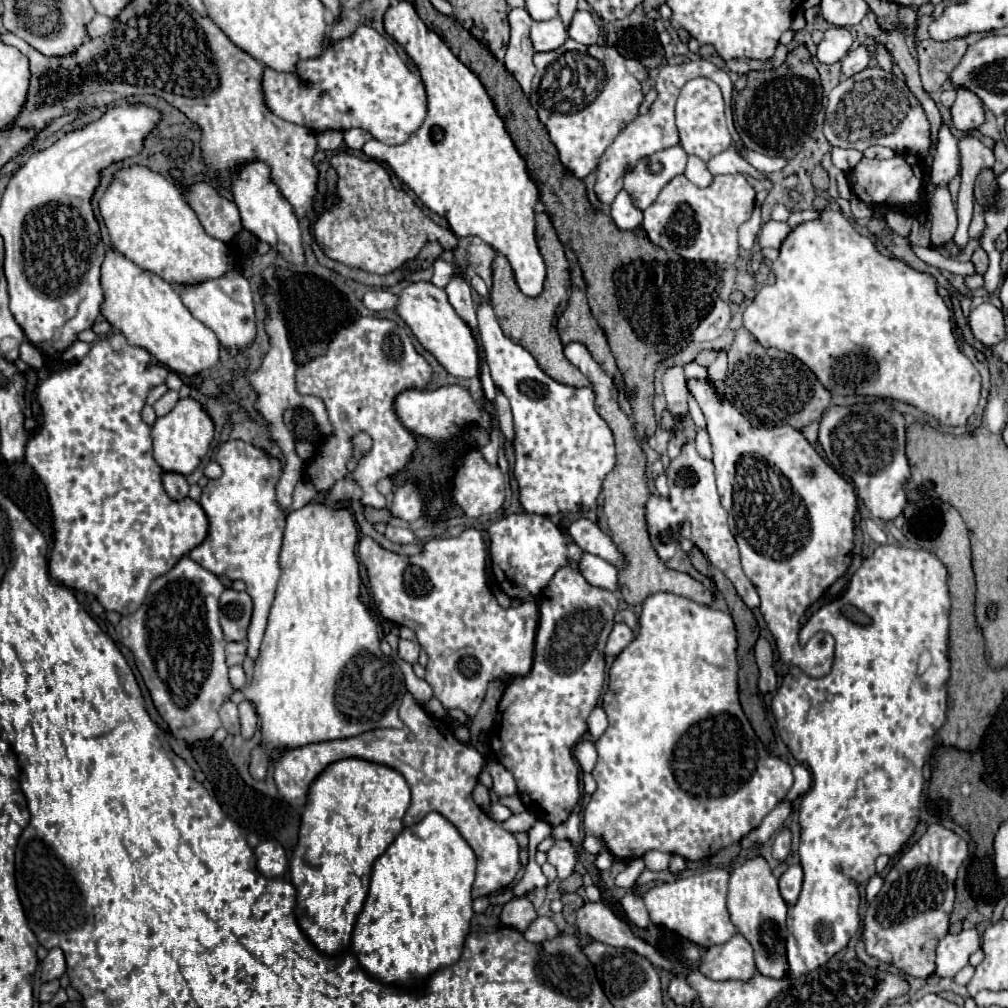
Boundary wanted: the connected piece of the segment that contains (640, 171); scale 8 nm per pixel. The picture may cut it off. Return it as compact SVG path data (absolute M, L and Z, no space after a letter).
M681 145L657 151L643 157L627 175L623 189L631 195L637 209L647 209L659 195L659 191L677 175L685 171L687 153Z

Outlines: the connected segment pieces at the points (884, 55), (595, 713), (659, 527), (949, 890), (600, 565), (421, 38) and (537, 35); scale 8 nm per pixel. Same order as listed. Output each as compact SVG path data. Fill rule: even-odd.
M877 45L877 61L879 61L879 67L885 69L885 71L891 71L891 65L893 65L893 57L891 53L883 47L883 45Z
M595 707L591 711L591 715L587 719L587 727L589 727L591 739L599 739L605 733L605 729L607 729L607 715L605 715L605 711L601 707Z
M689 443L687 447L681 449L681 455L671 459L665 475L667 475L667 485L671 489L671 499L665 501L661 497L649 497L645 503L645 519L647 519L647 529L651 543L659 555L661 561L667 561L675 555L677 549L677 537L679 537L679 527L687 519L691 523L691 541L693 545L711 561L713 567L723 571L723 575L735 585L739 597L749 609L759 607L759 595L751 581L745 577L739 561L739 549L735 543L735 537L729 531L727 525L727 511L723 511L719 493L715 487L715 475L713 475L713 463L699 457L695 451L695 445Z
M929 825L927 833L887 873L881 891L871 901L863 919L865 951L881 961L893 961L913 977L931 977L935 973L937 941L949 929L957 869L968 856L968 845L957 833L941 825Z
M581 553L579 571L595 587L603 587L609 591L617 589L617 569L605 559L599 559L597 555Z
M399 1L397 5L391 5L383 17L383 27L387 35L391 35L399 45L405 47L407 55L417 65L423 85L427 89L429 111L425 123L403 145L385 145L381 141L369 139L363 145L363 153L369 159L381 161L387 167L391 167L391 171L421 199L421 203L429 211L449 221L449 227L457 237L479 237L497 253L505 255L511 263L519 289L529 297L537 297L545 281L545 263L535 241L533 213L533 205L539 201L539 191L527 175L525 161L517 153L501 117L493 107L493 101L489 99L485 87L475 77L475 73L471 73L451 53L451 49L443 43L443 39L437 33L425 27L425 23L419 19L415 7L409 1Z
M559 17L541 23L535 21L531 25L531 41L535 51L553 51L567 41L567 31Z

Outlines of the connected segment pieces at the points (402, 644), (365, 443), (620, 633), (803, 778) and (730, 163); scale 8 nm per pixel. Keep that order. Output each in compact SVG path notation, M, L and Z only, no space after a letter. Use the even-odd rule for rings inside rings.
M399 639L399 657L409 661L411 665L417 663L419 657L419 643L417 641L407 641L407 639Z
M355 433L353 435L353 455L347 461L347 469L355 469L357 461L369 451L369 447L371 447L371 437L367 433Z
M615 623L611 635L609 635L609 641L605 645L605 655L607 657L615 657L619 655L633 639L633 631L625 625L625 623Z
M795 765L795 767L793 767L793 777L795 777L793 787L791 787L789 793L787 793L787 799L789 799L789 801L795 801L795 799L801 797L803 793L807 793L809 787L811 787L811 775L809 775L809 771L807 771L803 765Z
M731 145L727 151L711 157L707 161L707 169L713 175L727 175L727 173L743 173L743 175L751 175L759 181L765 181L767 175L763 175L761 171L757 171L753 165L749 165L745 159L741 159L735 151L735 145Z

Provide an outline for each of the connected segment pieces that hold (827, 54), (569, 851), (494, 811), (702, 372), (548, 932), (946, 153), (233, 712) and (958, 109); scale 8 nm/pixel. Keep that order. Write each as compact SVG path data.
M829 27L823 35L823 41L817 45L817 59L825 65L837 63L847 55L851 43L853 43L853 37L847 29Z
M555 839L553 847L547 853L547 859L557 869L557 877L563 881L573 873L573 867L577 863L577 853L569 841Z
M491 803L491 809L489 809L489 817L491 819L495 819L495 821L507 821L511 815L513 813L507 807L503 807L499 803Z
M691 361L689 365L685 365L685 381L691 381L691 379L699 379L699 381L705 381L707 379L707 369L697 365L695 361Z
M537 917L525 931L523 937L531 943L541 943L547 939L553 939L557 935L557 927L549 917Z
M947 125L941 127L939 131L939 141L937 149L933 153L933 165L931 165L931 181L935 185L949 183L957 171L959 171L959 149L957 149L957 139L953 137L951 129Z
M233 701L223 703L223 707L219 709L219 715L221 715L223 727L227 729L227 733L237 735L239 733L239 713L237 713L237 705Z
M959 89L957 101L951 107L951 127L969 133L983 123L983 117L985 117L985 109L979 97L967 89Z

